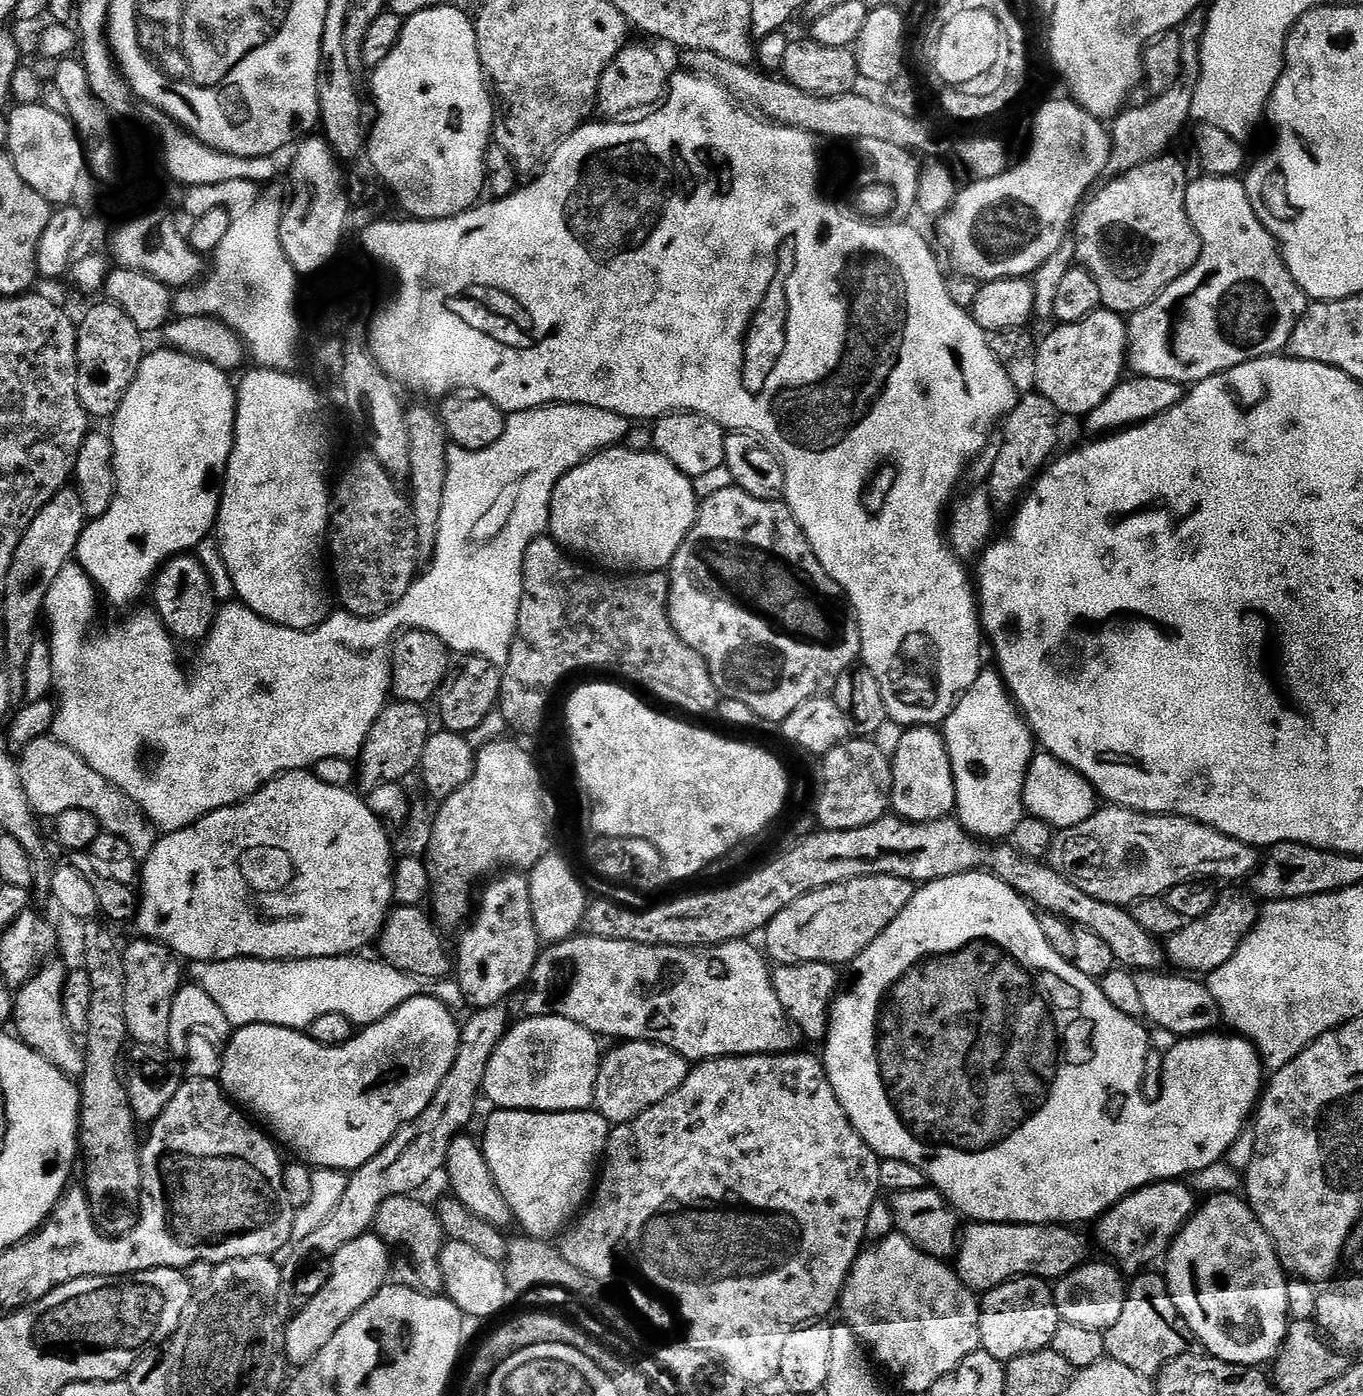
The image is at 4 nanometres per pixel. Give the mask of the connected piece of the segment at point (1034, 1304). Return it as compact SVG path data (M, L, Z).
M1018 1276L983 1293L980 1300L980 1348L1005 1362L1022 1354L1034 1354L1043 1348L1051 1348L1054 1330L1058 1330L1060 1323L1053 1285L1038 1276Z

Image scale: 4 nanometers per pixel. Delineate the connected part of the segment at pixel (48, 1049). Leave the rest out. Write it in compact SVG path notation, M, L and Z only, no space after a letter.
M48 962L32 979L18 989L14 996L14 1032L35 1052L42 1054L58 1070L67 1076L79 1077L84 1071L84 1054L81 1045L76 1045L73 1029L64 1010L64 990L70 975L69 969L60 964Z

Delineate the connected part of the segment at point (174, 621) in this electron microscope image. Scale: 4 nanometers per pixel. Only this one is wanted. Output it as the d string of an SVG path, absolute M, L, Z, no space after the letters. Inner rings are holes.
M199 555L174 556L161 564L160 571L156 573L150 585L151 596L156 603L154 605L156 615L177 641L203 642L208 639L212 623L216 620L218 601L212 589L210 576L206 574L206 568L202 566Z

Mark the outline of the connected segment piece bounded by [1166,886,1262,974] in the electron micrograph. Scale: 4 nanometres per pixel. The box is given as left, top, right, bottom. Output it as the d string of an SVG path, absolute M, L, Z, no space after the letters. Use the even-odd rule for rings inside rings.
M1228 886L1228 888L1219 893L1216 897L1216 904L1202 918L1190 920L1185 923L1183 930L1178 934L1167 937L1166 940L1166 956L1169 961L1172 960L1177 964L1177 969L1183 970L1188 974L1210 974L1214 970L1218 970L1218 966L1226 966L1226 962L1230 962L1230 958L1234 958L1234 954L1238 950L1238 946L1242 946L1242 942L1250 934L1250 930L1254 930L1256 920L1262 911L1261 905L1258 903L1257 897L1251 891L1245 890L1240 886Z

